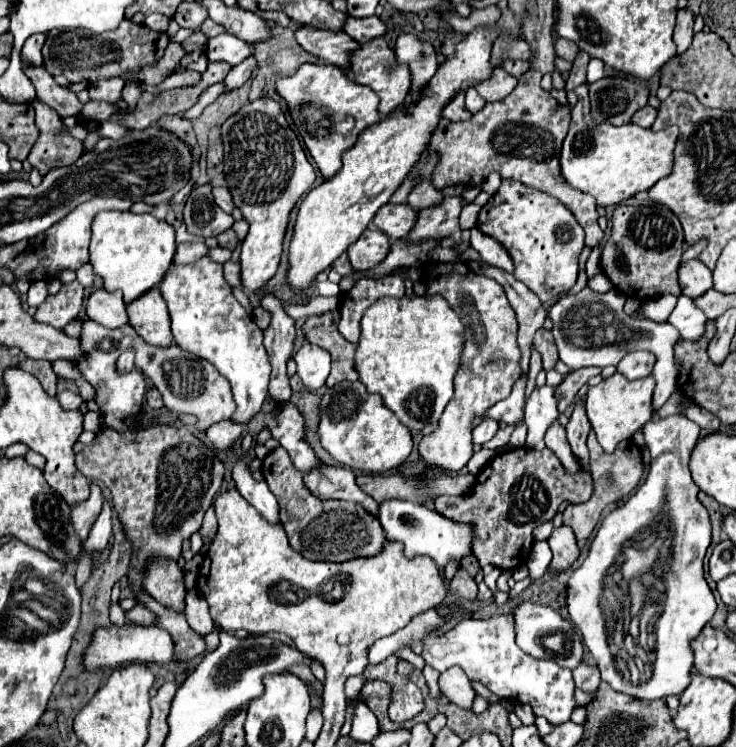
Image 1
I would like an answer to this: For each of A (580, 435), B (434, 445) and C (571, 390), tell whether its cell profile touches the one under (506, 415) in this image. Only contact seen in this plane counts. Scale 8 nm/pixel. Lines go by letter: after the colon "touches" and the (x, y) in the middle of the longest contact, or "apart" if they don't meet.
A: apart
B: touches (495, 403)
C: apart

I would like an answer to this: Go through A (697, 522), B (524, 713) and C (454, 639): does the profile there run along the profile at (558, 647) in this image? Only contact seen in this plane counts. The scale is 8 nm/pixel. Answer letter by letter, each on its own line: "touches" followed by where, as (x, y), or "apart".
A: touches (578, 631)
B: apart
C: touches (532, 655)

